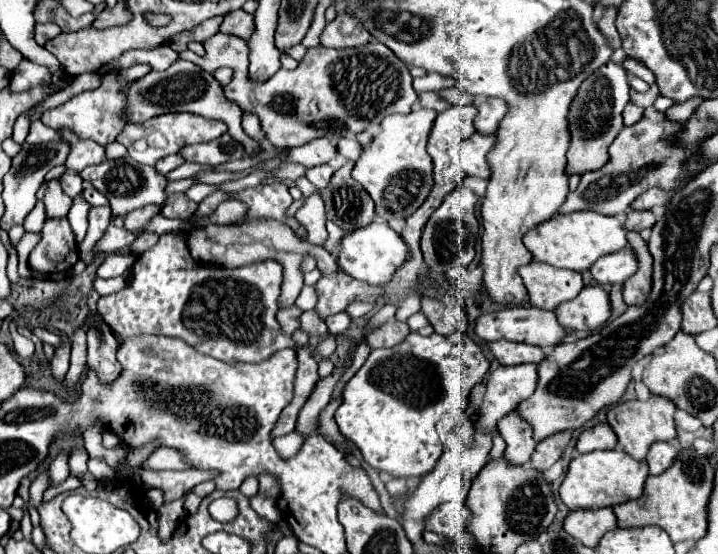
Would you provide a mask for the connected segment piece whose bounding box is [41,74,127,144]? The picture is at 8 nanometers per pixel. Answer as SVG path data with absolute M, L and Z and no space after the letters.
M107 74L105 80L101 82L101 86L97 90L89 90L89 92L81 92L81 94L73 96L65 104L47 110L41 116L41 120L49 128L67 126L77 136L91 138L91 140L95 140L99 144L111 144L111 142L115 142L115 138L119 136L119 132L125 126L125 120L119 118L119 114L123 112L123 106L125 106L125 96L121 94L121 88L123 86L127 86L127 82L117 82L117 76L115 74Z

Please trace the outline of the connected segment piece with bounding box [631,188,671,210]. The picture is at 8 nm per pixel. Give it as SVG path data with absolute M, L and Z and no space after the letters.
M659 188L647 190L643 196L639 196L639 198L631 204L631 208L635 208L635 210L651 210L653 206L665 204L669 198L671 198L671 196L663 196L663 192L659 192Z

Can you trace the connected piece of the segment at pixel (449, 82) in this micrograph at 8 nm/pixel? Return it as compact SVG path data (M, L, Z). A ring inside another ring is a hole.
M427 74L423 78L413 80L413 87L418 94L425 91L453 88L453 86L457 86L457 82L451 76L442 76L440 74Z

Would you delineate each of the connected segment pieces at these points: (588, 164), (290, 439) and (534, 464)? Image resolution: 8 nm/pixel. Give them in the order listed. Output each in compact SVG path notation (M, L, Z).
M615 62L603 64L579 86L567 114L571 146L567 150L567 176L581 176L589 170L599 170L607 162L607 150L623 128L621 112L629 102L629 84L623 66Z
M293 430L293 432L285 434L285 436L275 438L275 440L273 440L273 444L275 444L275 448L277 448L279 456L289 458L289 456L293 456L295 452L299 452L299 448L301 448L301 444L303 444L303 440L305 440L305 436L303 436L301 432L295 432L295 430Z
M557 432L555 436L549 436L545 440L541 440L533 452L533 458L529 462L529 466L533 470L545 472L551 464L555 464L561 456L561 452L565 450L565 446L571 440L571 432Z

